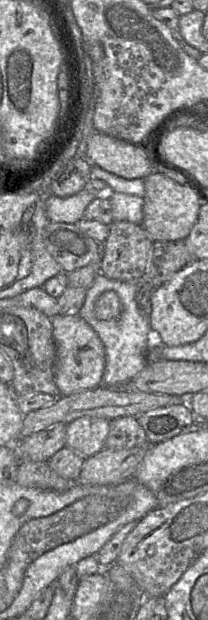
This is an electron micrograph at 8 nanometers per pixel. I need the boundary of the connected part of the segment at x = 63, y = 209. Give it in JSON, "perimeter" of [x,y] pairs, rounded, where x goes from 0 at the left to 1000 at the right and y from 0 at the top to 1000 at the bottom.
{"perimeter":[[[413,306],[332,318],[250,315],[216,323],[221,345],[240,356],[365,361],[399,352],[418,332],[457,321],[457,315]]]}

